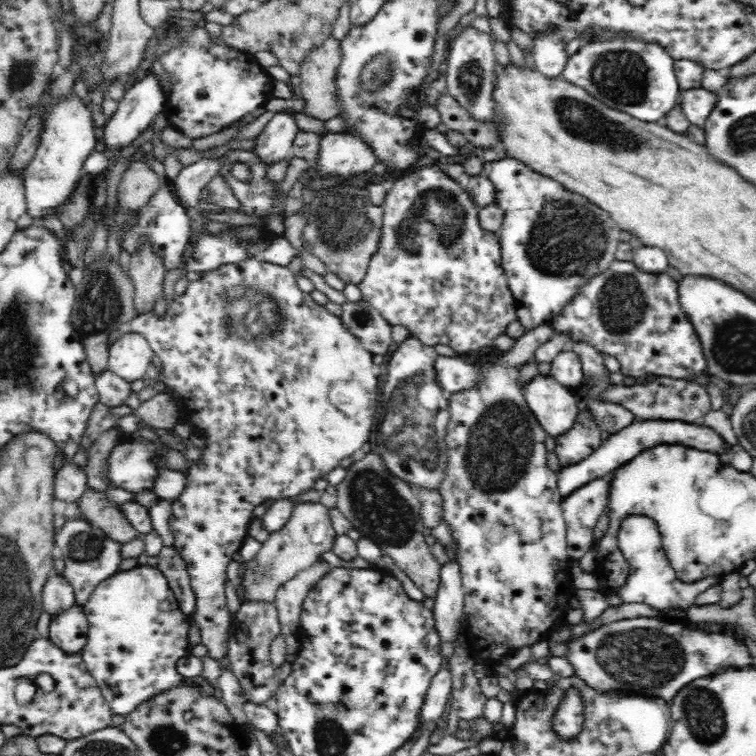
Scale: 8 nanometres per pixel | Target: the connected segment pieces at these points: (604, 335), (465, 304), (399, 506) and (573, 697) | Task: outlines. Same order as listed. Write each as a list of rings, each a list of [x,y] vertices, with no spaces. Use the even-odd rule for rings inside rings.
[[[615,260],[604,273],[598,273],[579,288],[578,294],[553,319],[556,334],[566,332],[572,342],[587,342],[602,354],[614,356],[620,363],[619,373],[638,378],[646,374],[692,381],[706,373],[707,360],[691,320],[679,304],[679,282],[666,273],[647,273],[633,262]]]
[[[420,166],[414,172],[406,172],[406,176],[398,176],[394,180],[390,180],[387,191],[382,204],[383,226],[380,250],[374,253],[370,266],[368,266],[368,272],[361,282],[357,284],[361,290],[363,300],[369,302],[376,310],[380,311],[383,318],[392,326],[396,326],[396,324],[405,326],[412,336],[422,341],[422,344],[427,349],[432,349],[437,344],[444,344],[444,346],[453,348],[455,352],[466,354],[466,352],[476,352],[476,350],[480,351],[483,348],[493,346],[494,341],[504,335],[508,325],[517,318],[517,314],[515,314],[515,298],[511,294],[509,284],[507,284],[506,273],[502,269],[502,251],[501,246],[499,246],[498,232],[494,233],[486,228],[482,228],[479,221],[479,207],[470,198],[470,193],[468,193],[467,189],[462,188],[456,179],[445,173],[442,167]]]
[[[378,454],[370,460],[374,460],[374,470],[364,470],[360,466],[362,460],[346,468],[344,480],[336,486],[337,509],[362,537],[369,538],[378,544],[382,554],[390,556],[396,566],[412,580],[416,588],[423,592],[425,598],[433,602],[439,591],[442,564],[437,561],[431,552],[431,547],[424,541],[427,529],[420,516],[420,499],[412,492],[410,485],[392,474],[388,476]],[[372,472],[380,472],[384,476],[364,476]]]
[[[570,689],[553,716],[553,729],[562,739],[576,738],[582,730],[584,705],[578,694],[578,689]]]

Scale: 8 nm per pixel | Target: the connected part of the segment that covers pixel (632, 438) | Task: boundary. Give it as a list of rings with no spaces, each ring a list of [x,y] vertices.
[[[642,420],[634,421],[630,426],[619,430],[616,434],[610,435],[607,439],[602,441],[602,444],[576,464],[561,467],[558,472],[558,490],[564,497],[572,493],[574,490],[580,488],[583,484],[588,484],[591,480],[598,477],[607,478],[609,473],[612,473],[620,465],[632,460],[638,456],[639,452],[646,448],[653,447],[654,445],[661,445],[662,443],[680,443],[686,447],[697,448],[706,450],[713,453],[734,452],[732,445],[718,435],[717,431],[704,424],[700,423],[687,423],[680,420]]]

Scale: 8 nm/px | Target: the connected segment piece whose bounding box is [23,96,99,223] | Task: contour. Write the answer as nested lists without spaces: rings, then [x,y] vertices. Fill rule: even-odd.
[[[78,96],[68,98],[52,108],[43,124],[42,138],[38,152],[25,169],[23,184],[26,186],[27,214],[34,223],[42,223],[49,216],[59,216],[61,208],[68,204],[72,194],[76,194],[78,184],[82,184],[84,164],[95,149],[99,148],[94,134],[94,120],[90,110],[80,102]]]

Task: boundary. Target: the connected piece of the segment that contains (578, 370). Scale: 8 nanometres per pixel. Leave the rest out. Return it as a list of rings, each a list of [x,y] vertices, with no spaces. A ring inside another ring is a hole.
[[[569,348],[560,352],[551,362],[549,376],[556,382],[579,391],[584,382],[581,358]]]

